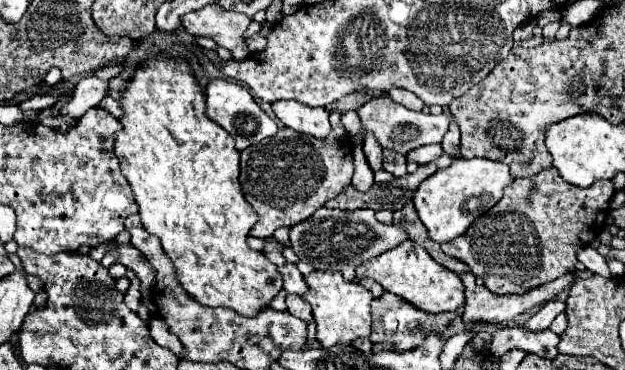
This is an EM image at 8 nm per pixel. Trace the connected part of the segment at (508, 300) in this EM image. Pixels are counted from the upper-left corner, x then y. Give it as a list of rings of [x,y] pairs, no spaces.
[[[463,273],[461,279],[463,279],[465,287],[467,287],[467,291],[465,291],[467,299],[465,299],[465,311],[463,311],[463,323],[465,323],[467,329],[471,329],[475,323],[489,323],[489,325],[507,323],[507,321],[515,319],[517,315],[521,315],[521,313],[525,313],[525,311],[529,311],[533,307],[545,305],[547,301],[555,299],[563,289],[571,287],[577,281],[577,277],[573,273],[567,273],[567,275],[559,277],[559,279],[555,279],[553,283],[545,283],[541,287],[535,287],[533,291],[527,291],[525,295],[497,295],[497,293],[489,291],[485,285],[477,285],[475,277],[471,273]]]

